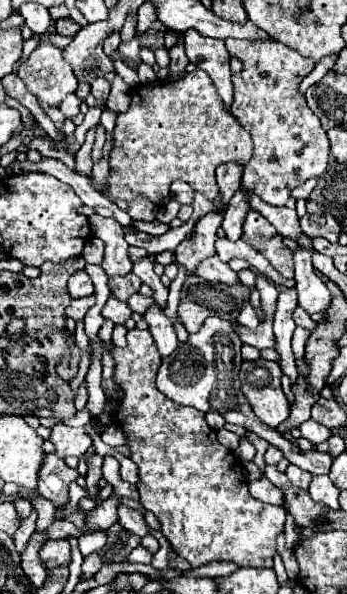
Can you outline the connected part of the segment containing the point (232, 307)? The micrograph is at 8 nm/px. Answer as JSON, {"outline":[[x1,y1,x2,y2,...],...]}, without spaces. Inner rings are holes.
{"outline":[[190,274,182,286,182,300,178,314,188,332,200,330,208,316,226,318,236,324,236,318,242,310,242,304,250,300,250,288,244,284,222,284,222,282,204,282]]}

